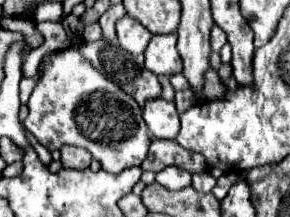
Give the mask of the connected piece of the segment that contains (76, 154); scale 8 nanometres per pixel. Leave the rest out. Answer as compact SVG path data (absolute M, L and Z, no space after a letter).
M62 146L62 164L64 168L88 168L90 166L90 152L86 152L86 148L80 146Z

